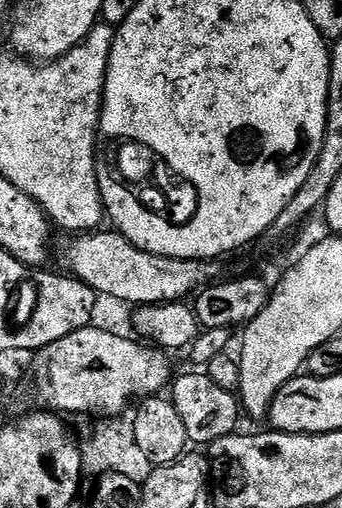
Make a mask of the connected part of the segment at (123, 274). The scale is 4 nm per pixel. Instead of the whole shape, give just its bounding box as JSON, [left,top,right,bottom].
[65,232,222,308]

